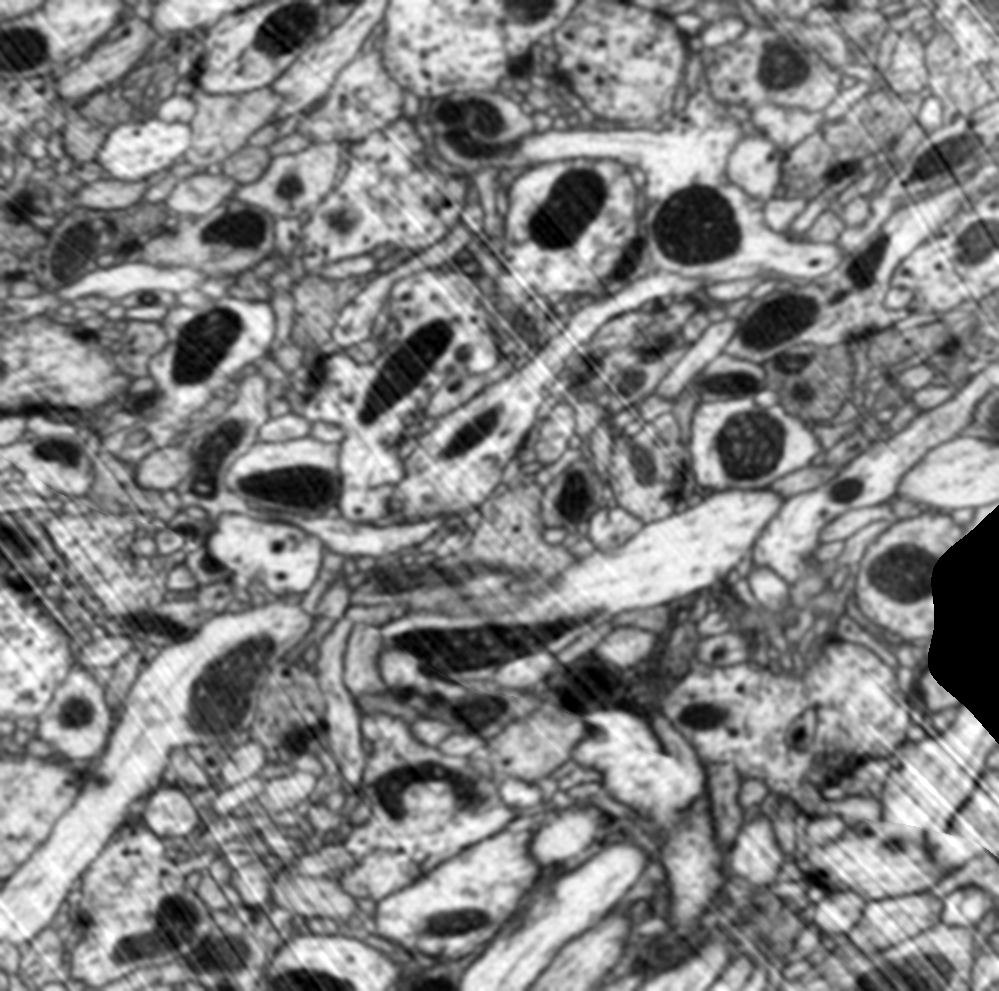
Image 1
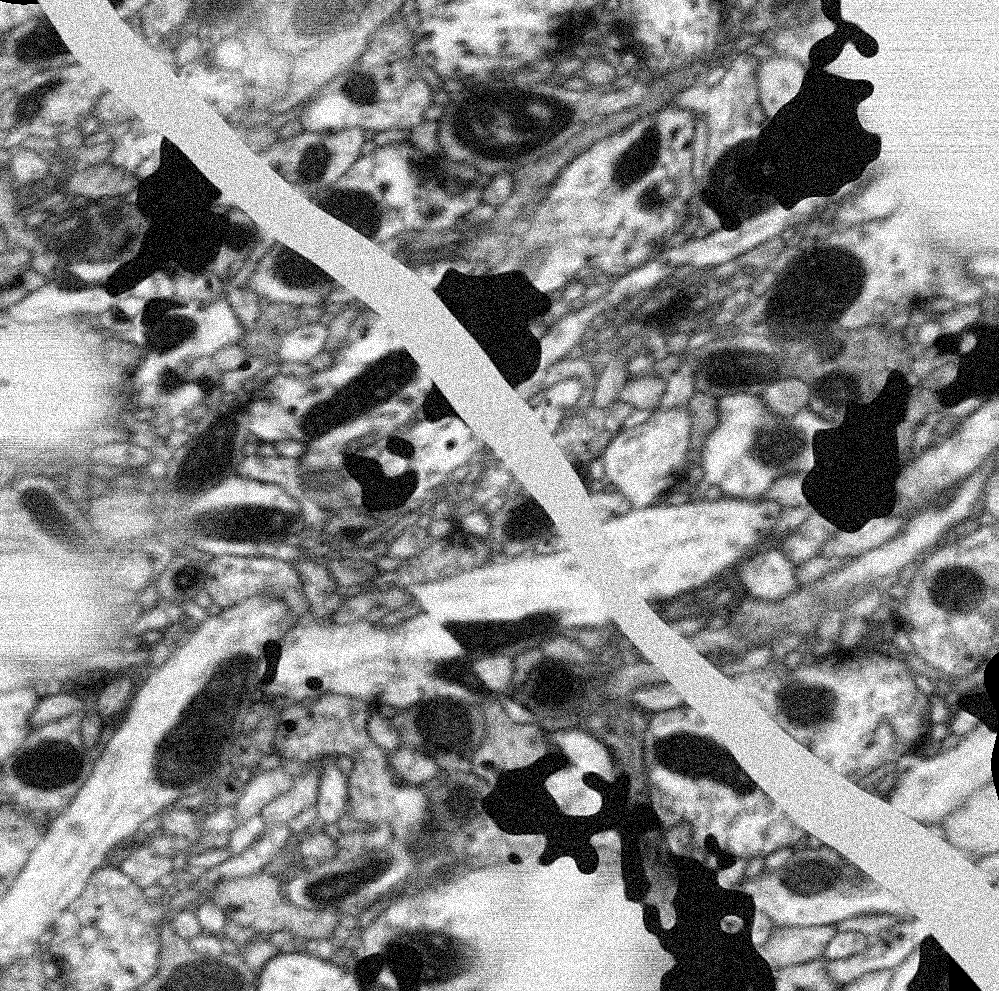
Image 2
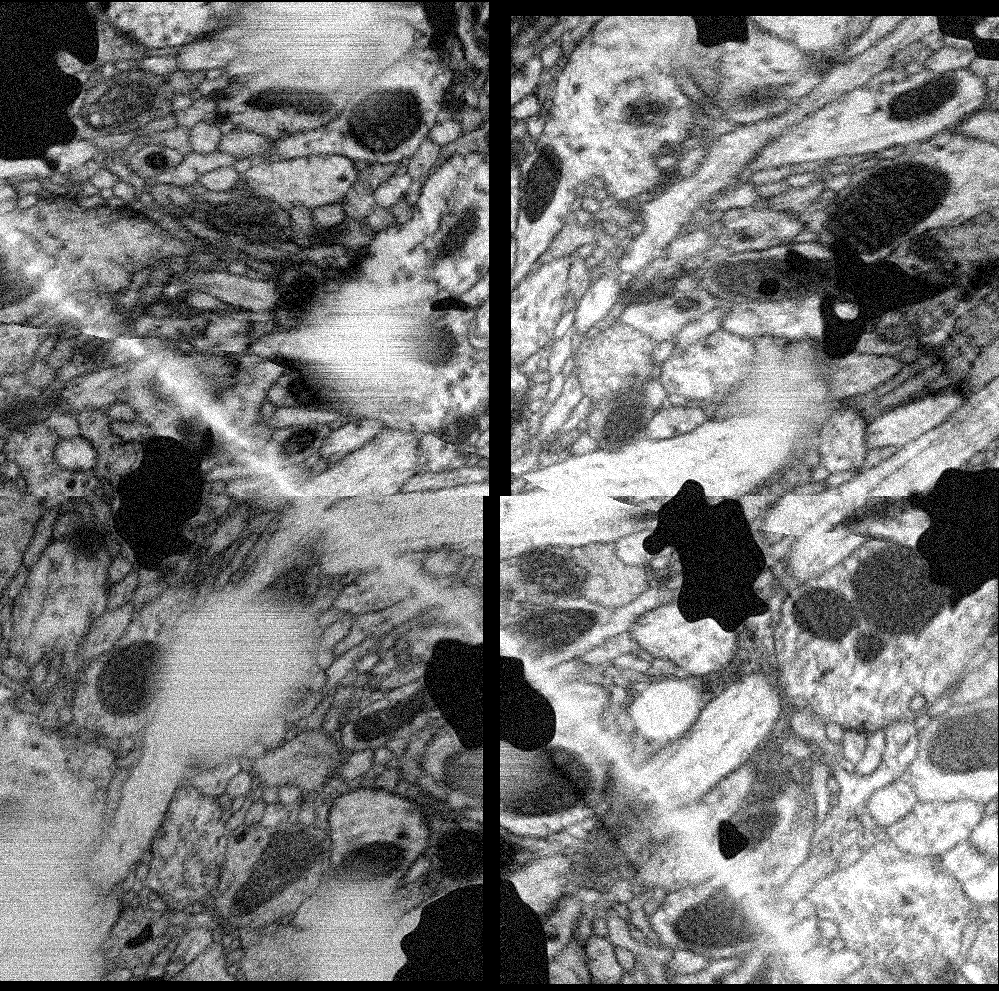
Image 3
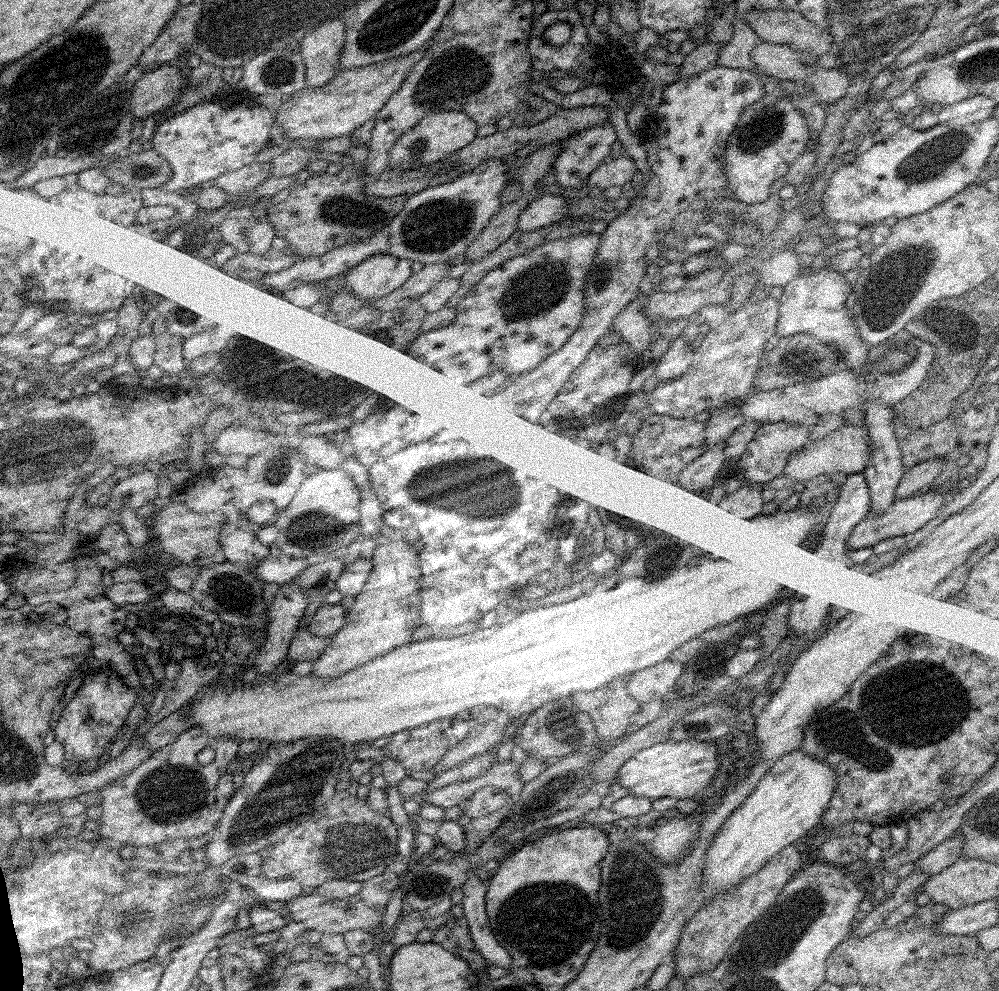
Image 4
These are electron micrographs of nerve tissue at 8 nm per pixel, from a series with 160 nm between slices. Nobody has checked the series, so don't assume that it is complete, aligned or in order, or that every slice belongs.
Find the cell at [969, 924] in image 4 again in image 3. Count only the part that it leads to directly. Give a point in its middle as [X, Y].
[963, 861]

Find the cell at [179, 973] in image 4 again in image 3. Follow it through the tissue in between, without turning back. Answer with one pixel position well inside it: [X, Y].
[100, 921]

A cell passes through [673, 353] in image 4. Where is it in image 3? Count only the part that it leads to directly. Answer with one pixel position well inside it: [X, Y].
[601, 297]

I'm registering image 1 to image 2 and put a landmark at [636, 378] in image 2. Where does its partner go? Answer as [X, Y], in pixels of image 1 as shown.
[622, 400]

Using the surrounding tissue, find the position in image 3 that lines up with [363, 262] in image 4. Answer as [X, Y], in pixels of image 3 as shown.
[311, 152]

